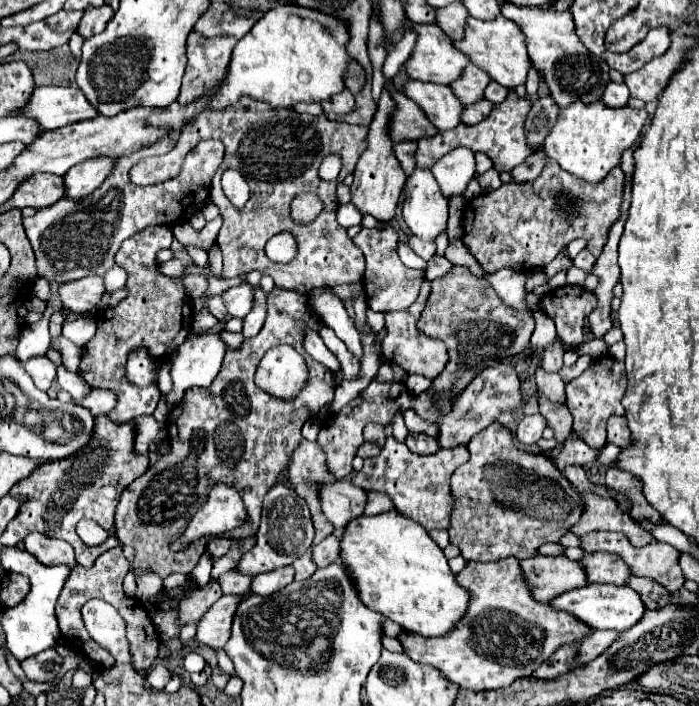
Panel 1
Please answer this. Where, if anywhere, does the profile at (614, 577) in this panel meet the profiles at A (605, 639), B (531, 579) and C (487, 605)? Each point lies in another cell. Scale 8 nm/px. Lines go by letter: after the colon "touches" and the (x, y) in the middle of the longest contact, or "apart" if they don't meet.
A: apart
B: touches (583, 571)
C: apart

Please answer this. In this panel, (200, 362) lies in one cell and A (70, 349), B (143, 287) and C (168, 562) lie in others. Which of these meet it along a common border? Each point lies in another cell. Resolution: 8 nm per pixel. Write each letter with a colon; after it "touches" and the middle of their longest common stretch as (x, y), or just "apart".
A: apart
B: touches (180, 345)
C: touches (201, 386)

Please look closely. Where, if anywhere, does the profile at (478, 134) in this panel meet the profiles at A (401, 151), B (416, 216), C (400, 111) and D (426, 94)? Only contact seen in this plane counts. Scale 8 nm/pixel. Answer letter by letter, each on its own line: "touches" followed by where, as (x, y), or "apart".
A: touches (414, 153)
B: touches (422, 167)
C: touches (427, 137)
D: touches (450, 129)

